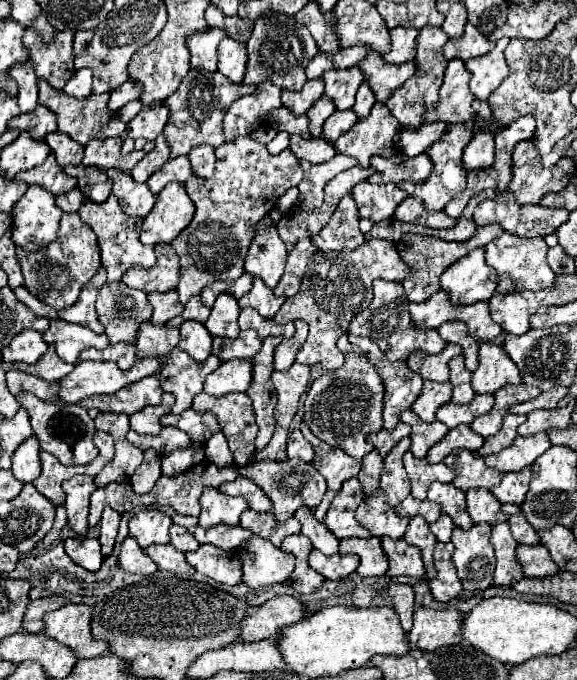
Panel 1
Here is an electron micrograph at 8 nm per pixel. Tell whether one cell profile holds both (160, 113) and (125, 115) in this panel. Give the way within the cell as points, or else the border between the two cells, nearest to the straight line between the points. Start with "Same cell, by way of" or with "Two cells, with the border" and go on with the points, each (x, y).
Two cells, with the border (128, 126), (130, 126), (130, 123), (134, 119), (134, 116), (136, 116), (138, 112), (142, 111), (143, 107)

